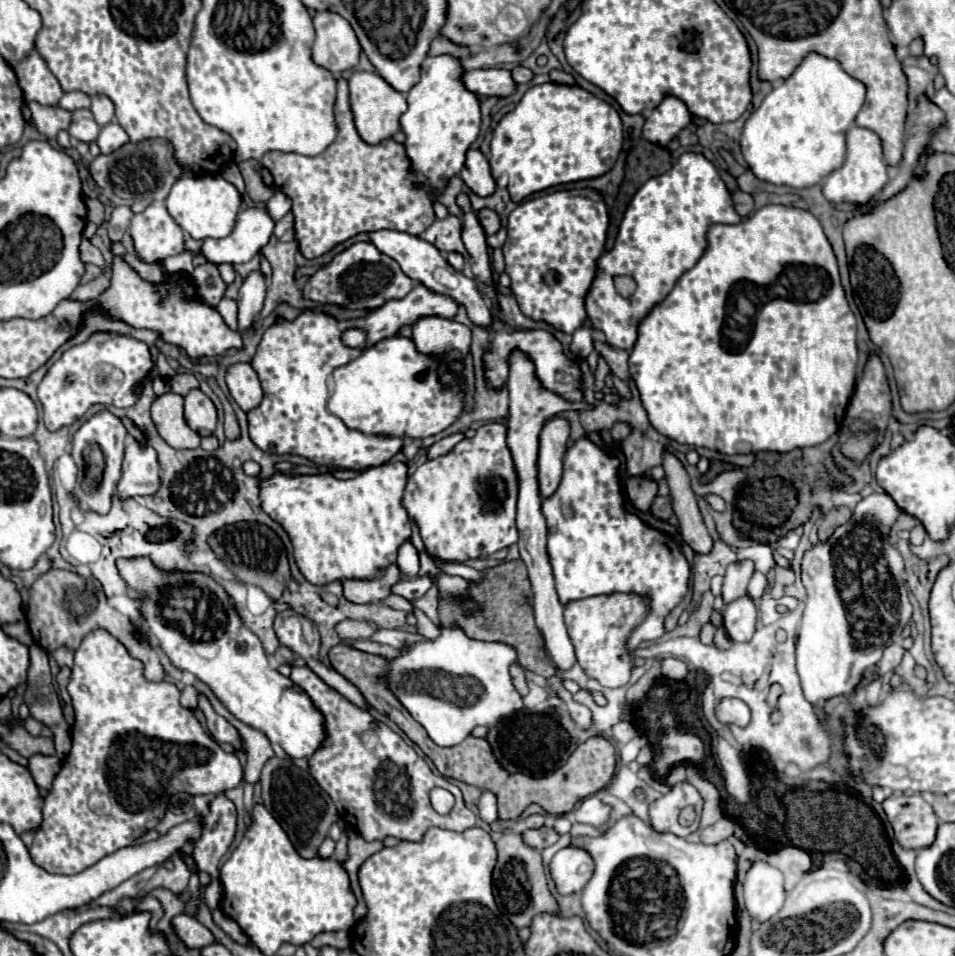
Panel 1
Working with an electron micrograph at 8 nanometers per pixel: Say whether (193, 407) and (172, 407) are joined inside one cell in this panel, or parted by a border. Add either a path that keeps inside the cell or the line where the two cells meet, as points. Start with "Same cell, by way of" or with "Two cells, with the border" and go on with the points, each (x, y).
Two cells, with the border (184, 398), (184, 415), (187, 424), (190, 425), (192, 429), (195, 429), (195, 432), (200, 433), (200, 435), (202, 436)

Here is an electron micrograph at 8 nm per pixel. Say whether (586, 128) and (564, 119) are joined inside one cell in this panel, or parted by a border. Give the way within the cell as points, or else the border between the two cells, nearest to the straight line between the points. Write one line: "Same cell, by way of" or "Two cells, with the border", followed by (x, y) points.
Same cell, by way of (575, 119)

